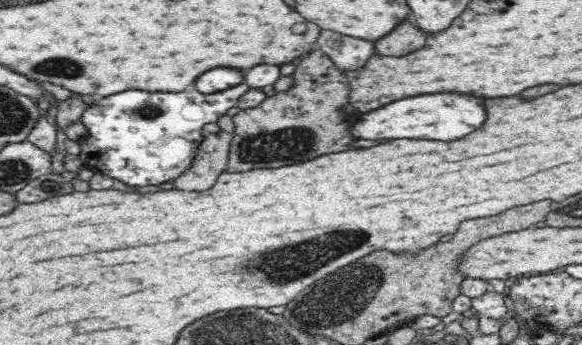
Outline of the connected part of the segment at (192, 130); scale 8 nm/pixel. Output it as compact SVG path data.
M239 84L217 94L197 96L197 92L141 92L141 90L127 90L123 94L103 97L96 103L89 105L82 114L80 122L89 130L89 135L80 140L82 147L80 156L87 168L111 176L115 181L121 181L131 186L157 186L177 178L185 172L196 158L196 149L203 140L201 126L216 122L226 114L229 108L238 104L239 96L247 90L247 84Z

